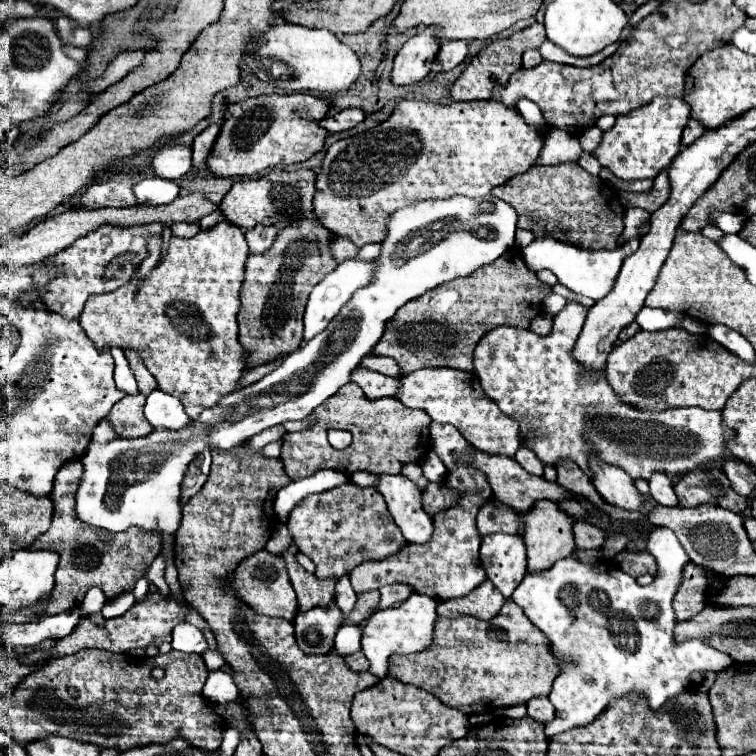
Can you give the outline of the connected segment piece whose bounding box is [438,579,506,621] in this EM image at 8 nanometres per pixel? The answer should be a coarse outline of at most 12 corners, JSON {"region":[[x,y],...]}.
{"region":[[492,581],[468,597],[438,603],[440,617],[492,619],[506,597]]}

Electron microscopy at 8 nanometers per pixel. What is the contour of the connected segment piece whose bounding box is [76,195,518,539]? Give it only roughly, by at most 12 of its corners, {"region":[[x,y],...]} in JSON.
{"region":[[494,195],[420,201],[312,289],[306,343],[178,431],[82,457],[76,517],[166,539],[202,449],[306,417],[396,309],[514,245]]}

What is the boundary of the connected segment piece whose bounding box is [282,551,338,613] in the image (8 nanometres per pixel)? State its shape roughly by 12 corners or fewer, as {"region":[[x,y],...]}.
{"region":[[292,551],[284,555],[298,611],[328,607],[336,577],[318,579],[302,569]]}

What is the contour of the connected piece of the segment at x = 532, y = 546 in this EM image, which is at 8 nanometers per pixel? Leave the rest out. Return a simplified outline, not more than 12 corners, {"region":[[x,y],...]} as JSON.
{"region":[[552,501],[526,513],[528,573],[572,553],[572,517]]}

